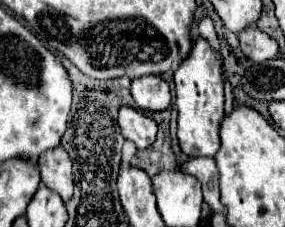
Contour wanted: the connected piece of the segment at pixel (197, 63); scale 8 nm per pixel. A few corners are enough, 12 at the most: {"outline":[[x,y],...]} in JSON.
{"outline":[[194,37],[174,71],[178,143],[214,157],[224,117],[222,55]]}

